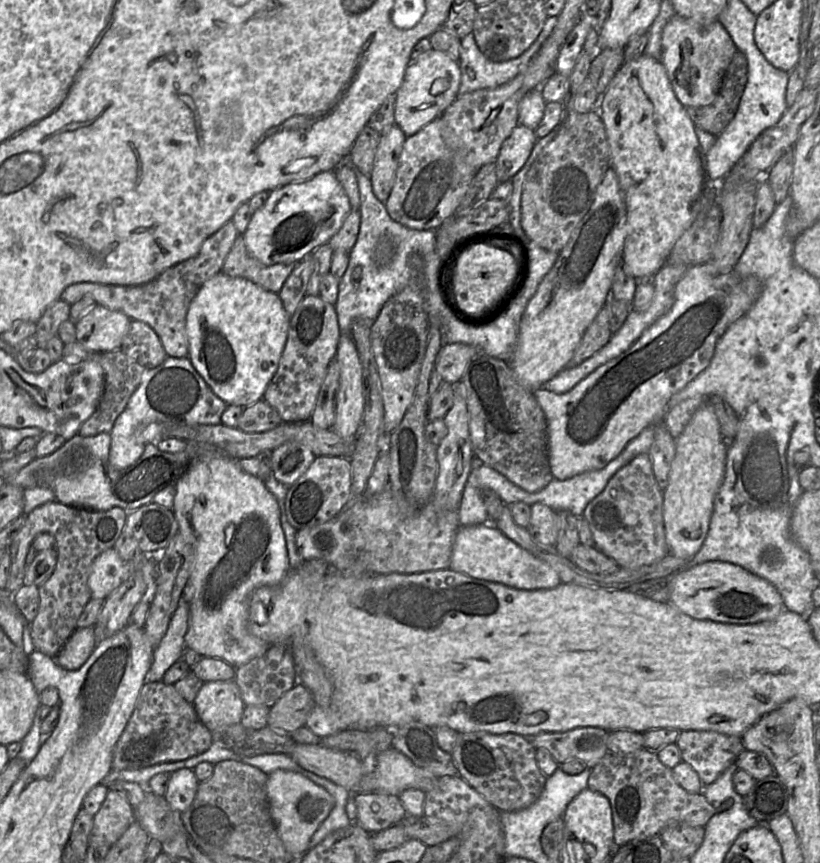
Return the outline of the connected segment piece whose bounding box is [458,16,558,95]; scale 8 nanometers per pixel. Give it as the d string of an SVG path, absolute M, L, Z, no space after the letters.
M548 17L535 42L519 57L504 62L493 62L487 59L478 48L473 33L471 32L466 35L461 39L460 59L458 60L461 69L461 82L458 90L459 95L470 93L478 89L499 87L514 79L522 71L525 71L533 56L538 52L541 45L553 32L557 22L558 17Z

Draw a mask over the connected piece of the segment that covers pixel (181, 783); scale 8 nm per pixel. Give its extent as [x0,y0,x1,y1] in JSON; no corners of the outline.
[164,768,199,813]

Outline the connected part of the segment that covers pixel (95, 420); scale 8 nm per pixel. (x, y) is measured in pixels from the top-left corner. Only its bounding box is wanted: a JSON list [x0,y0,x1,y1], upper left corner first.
[63,343,146,436]

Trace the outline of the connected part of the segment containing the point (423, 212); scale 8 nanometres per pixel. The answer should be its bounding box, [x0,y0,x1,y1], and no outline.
[385,117,476,230]

